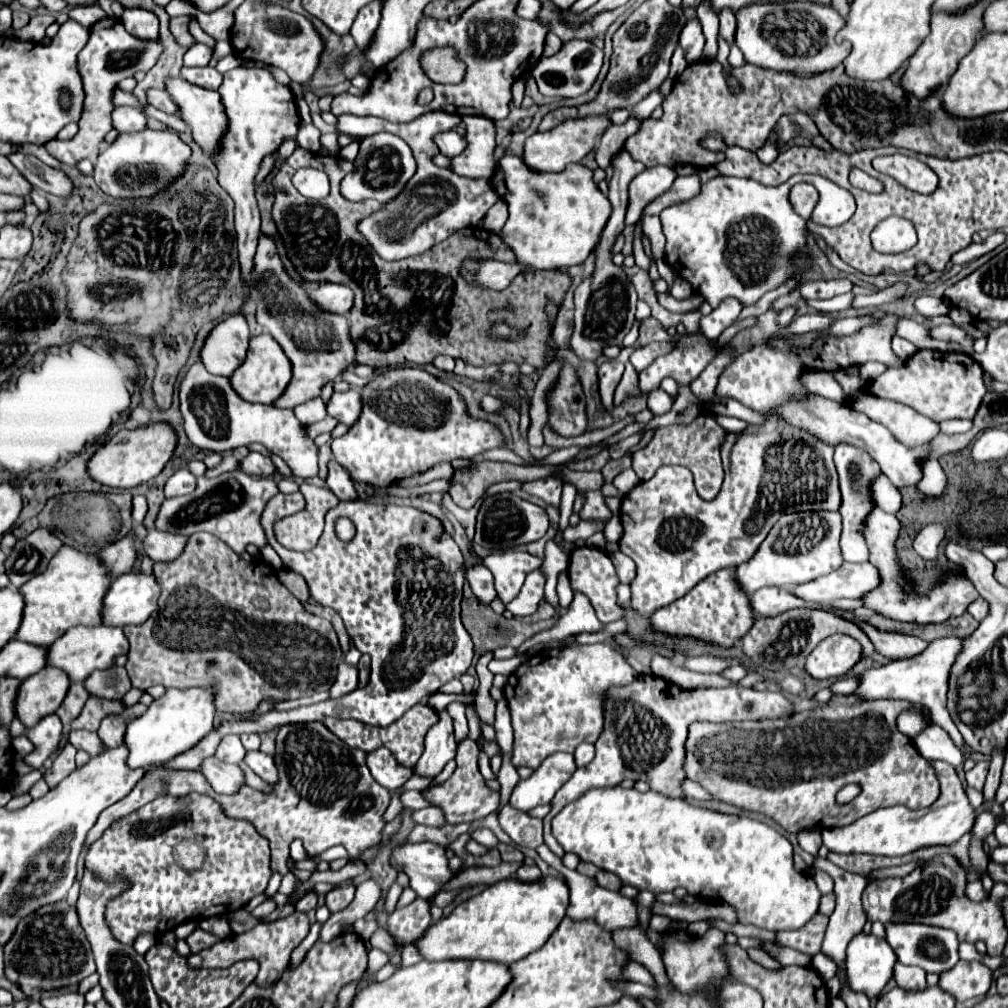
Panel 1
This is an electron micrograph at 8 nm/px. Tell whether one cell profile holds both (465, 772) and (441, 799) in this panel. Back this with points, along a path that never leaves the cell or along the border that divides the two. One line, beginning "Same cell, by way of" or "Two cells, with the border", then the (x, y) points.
Same cell, by way of (456, 785)

